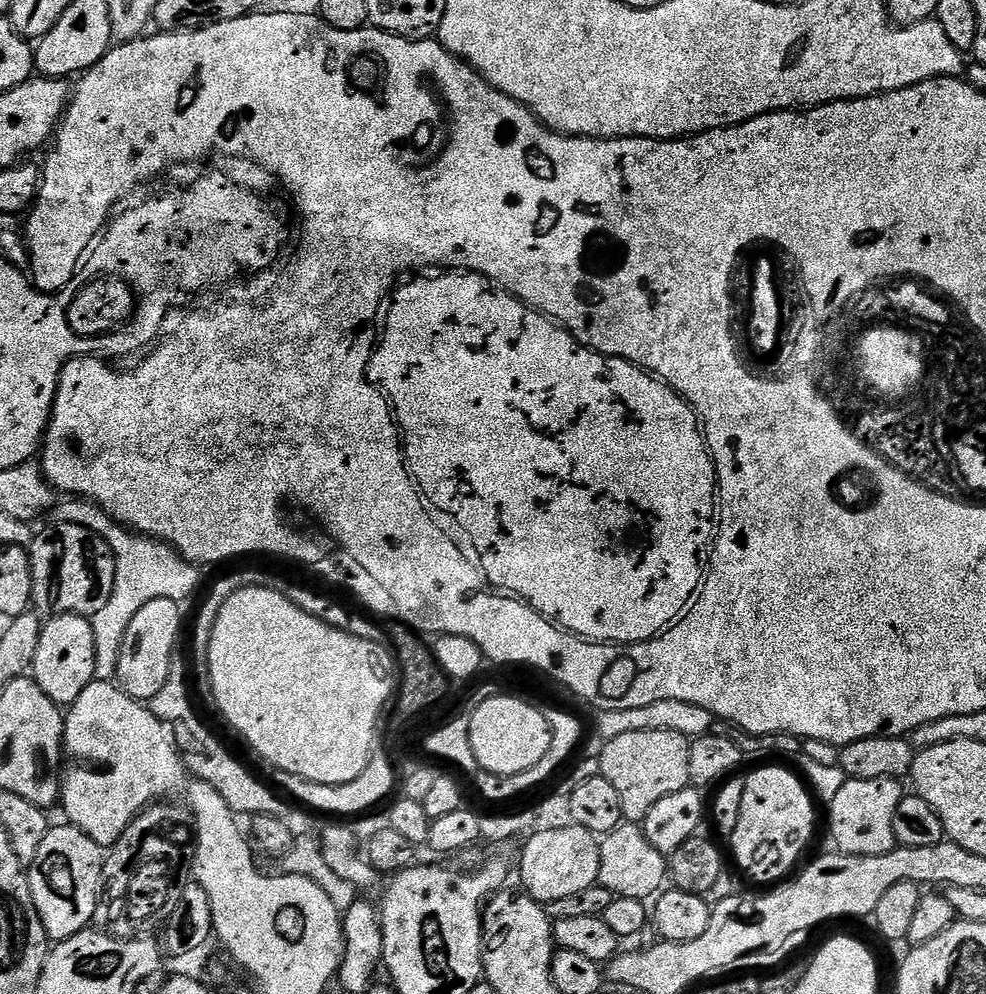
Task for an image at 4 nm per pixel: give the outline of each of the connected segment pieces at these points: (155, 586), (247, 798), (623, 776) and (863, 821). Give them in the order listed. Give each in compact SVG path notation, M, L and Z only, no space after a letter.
M64 498L55 505L55 512L59 523L82 526L102 537L116 559L114 594L110 594L110 602L106 602L106 606L90 618L96 647L96 679L108 682L116 675L122 638L126 634L126 626L134 622L134 614L138 614L146 602L154 602L158 598L194 595L200 584L201 569L192 561L185 560L171 544L125 528L114 517L104 513L95 500Z
M177 654L170 662L170 678L166 678L166 686L154 694L150 701L152 713L167 724L172 730L172 736L176 740L177 749L184 761L184 767L189 773L193 772L196 780L206 782L222 794L226 806L237 814L245 812L248 818L253 816L269 816L282 826L286 826L294 834L304 834L309 831L313 817L307 811L293 806L287 799L279 800L262 781L256 780L252 772L244 764L239 764L234 757L228 753L228 748L200 721L200 716L196 713L196 708L192 705L192 700L188 697L188 664Z
M642 730L634 734L622 734L607 741L598 752L601 762L600 775L618 790L622 802L622 814L628 822L643 822L646 814L666 794L678 794L678 790L692 784L690 778L689 737L670 730Z
M845 779L842 790L834 794L827 805L828 828L832 831L832 840L837 849L846 856L877 856L897 848L894 834L894 814L898 811L898 802L906 794L899 779L891 780L853 780Z

